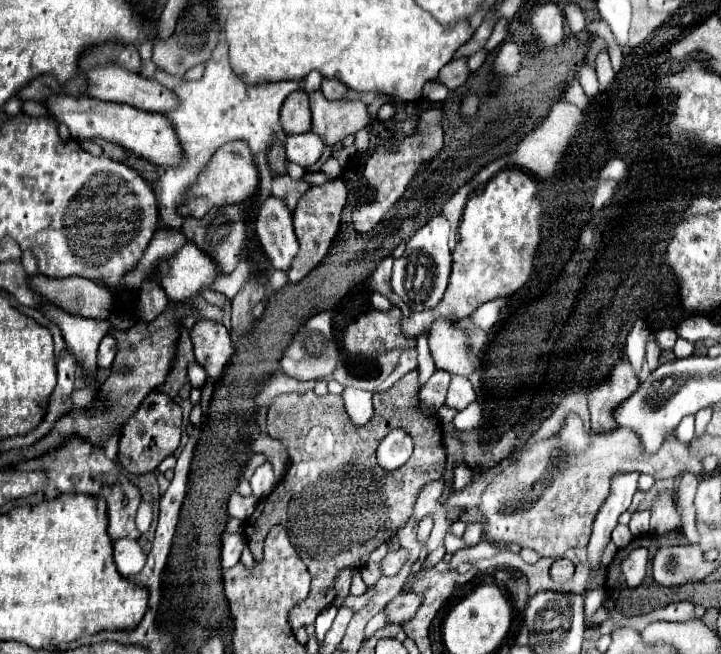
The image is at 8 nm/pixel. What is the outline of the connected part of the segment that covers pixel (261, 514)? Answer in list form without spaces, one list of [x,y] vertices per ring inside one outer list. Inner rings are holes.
[[[416,370],[408,372],[404,378],[400,378],[400,380],[398,380],[392,388],[388,388],[386,392],[374,394],[374,416],[372,416],[372,420],[370,420],[368,424],[364,424],[364,426],[356,426],[356,424],[350,422],[350,416],[348,416],[348,412],[346,412],[346,408],[344,408],[342,396],[334,396],[334,394],[316,396],[314,392],[306,392],[306,394],[284,394],[284,396],[278,396],[278,398],[270,404],[270,408],[268,408],[268,428],[266,428],[266,430],[268,430],[268,434],[270,434],[272,438],[278,438],[278,440],[286,442],[288,454],[290,454],[290,468],[288,468],[286,476],[278,482],[278,486],[274,488],[274,492],[272,492],[268,498],[264,498],[264,500],[258,502],[254,514],[246,520],[246,530],[244,530],[244,532],[246,532],[248,540],[250,540],[250,550],[252,550],[252,554],[254,554],[256,560],[262,558],[264,538],[266,538],[270,526],[274,526],[274,524],[284,524],[290,536],[306,536],[306,554],[310,554],[310,570],[314,570],[314,580],[312,580],[312,588],[310,588],[310,594],[308,594],[306,602],[300,602],[300,604],[290,612],[290,626],[292,626],[292,630],[296,632],[300,626],[310,626],[310,624],[316,620],[316,616],[318,616],[324,608],[328,608],[328,606],[334,602],[334,598],[336,598],[336,594],[334,594],[334,578],[336,578],[338,570],[344,570],[344,568],[362,568],[362,566],[368,562],[368,556],[370,556],[380,544],[388,542],[400,528],[404,528],[404,526],[408,524],[408,520],[410,520],[410,516],[412,516],[414,502],[416,502],[420,490],[422,490],[428,482],[442,480],[446,452],[444,452],[444,446],[442,446],[442,426],[440,426],[440,420],[436,420],[434,414],[430,416],[430,414],[424,414],[424,412],[420,410],[420,402],[418,402],[418,372],[416,372]],[[392,428],[402,428],[402,430],[406,430],[406,432],[412,436],[412,440],[414,440],[414,454],[410,456],[410,460],[408,460],[404,466],[400,466],[400,468],[396,468],[396,470],[390,472],[390,470],[382,470],[382,468],[374,462],[374,458],[376,458],[376,446],[380,444],[380,440],[382,440]]]

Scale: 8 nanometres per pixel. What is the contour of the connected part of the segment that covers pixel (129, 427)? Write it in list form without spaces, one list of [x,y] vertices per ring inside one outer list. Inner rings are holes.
[[[152,390],[144,402],[140,402],[134,416],[122,426],[118,440],[118,460],[120,464],[134,476],[142,476],[154,472],[158,464],[172,456],[180,444],[182,436],[182,408],[164,392]]]

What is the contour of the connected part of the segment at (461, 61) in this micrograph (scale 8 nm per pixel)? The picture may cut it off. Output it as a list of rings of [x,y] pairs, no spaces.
[[[456,58],[450,64],[446,64],[440,74],[436,76],[436,82],[442,82],[446,88],[456,90],[466,84],[468,80],[468,68],[466,68],[466,58]]]

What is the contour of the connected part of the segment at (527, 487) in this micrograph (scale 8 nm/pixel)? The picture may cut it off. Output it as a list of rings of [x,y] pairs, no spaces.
[[[572,414],[572,416],[568,416],[564,430],[556,438],[534,444],[532,450],[520,454],[518,462],[512,462],[510,466],[506,466],[504,472],[492,480],[492,484],[488,486],[488,490],[482,496],[482,504],[480,504],[480,510],[486,516],[484,534],[488,534],[490,538],[496,538],[496,540],[516,542],[522,548],[532,548],[540,556],[560,556],[568,548],[582,548],[588,544],[588,538],[592,534],[592,522],[608,496],[612,474],[616,474],[620,470],[622,472],[638,470],[638,472],[646,472],[646,474],[652,474],[654,478],[658,478],[659,489],[651,489],[647,492],[648,499],[644,499],[638,507],[638,510],[649,510],[657,495],[663,491],[669,490],[675,493],[674,484],[677,476],[684,472],[698,474],[698,462],[700,462],[700,458],[692,452],[692,444],[680,442],[676,438],[676,430],[672,430],[672,434],[668,434],[668,438],[664,438],[660,450],[656,450],[652,454],[644,454],[644,450],[640,450],[640,438],[636,438],[636,434],[632,430],[618,428],[610,434],[592,436],[588,430],[584,430],[580,418]]]

